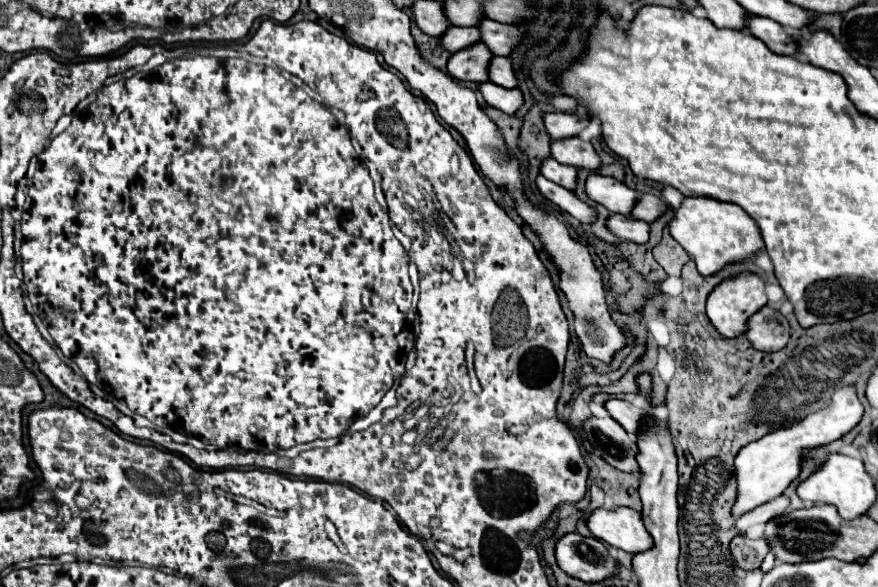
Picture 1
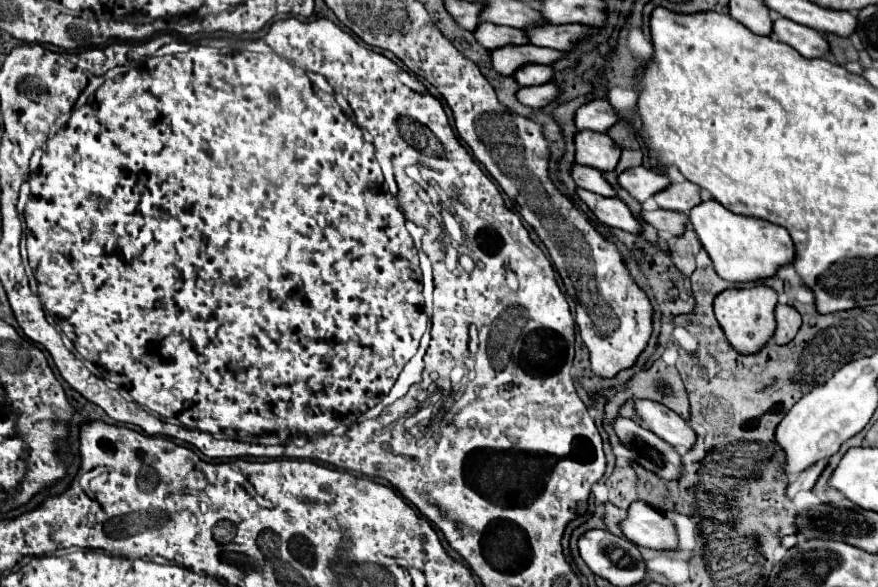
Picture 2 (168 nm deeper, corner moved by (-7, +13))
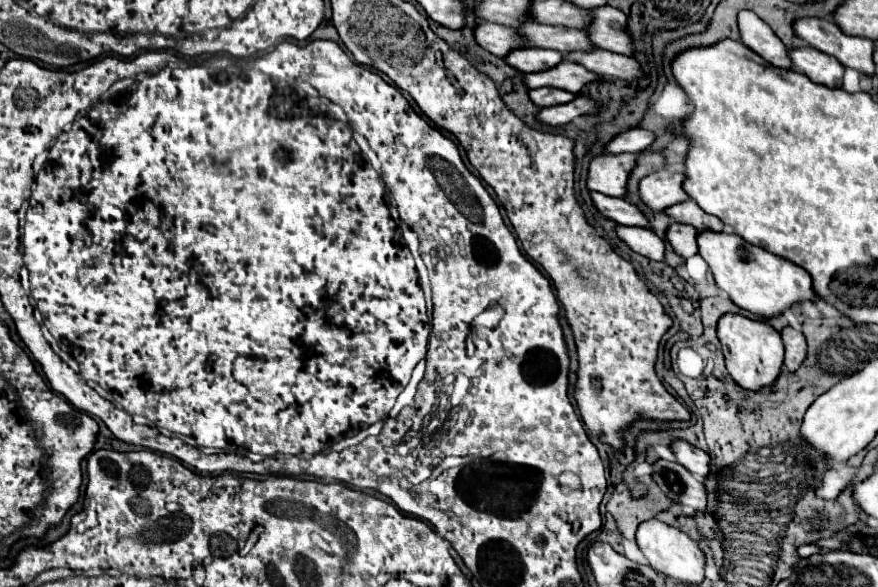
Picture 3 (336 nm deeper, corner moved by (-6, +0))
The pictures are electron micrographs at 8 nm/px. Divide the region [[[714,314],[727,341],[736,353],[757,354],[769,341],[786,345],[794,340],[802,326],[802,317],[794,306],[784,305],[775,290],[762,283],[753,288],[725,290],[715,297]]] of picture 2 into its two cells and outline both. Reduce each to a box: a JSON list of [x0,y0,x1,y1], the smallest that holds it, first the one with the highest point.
[[714,283,779,354],[772,301,802,345]]

